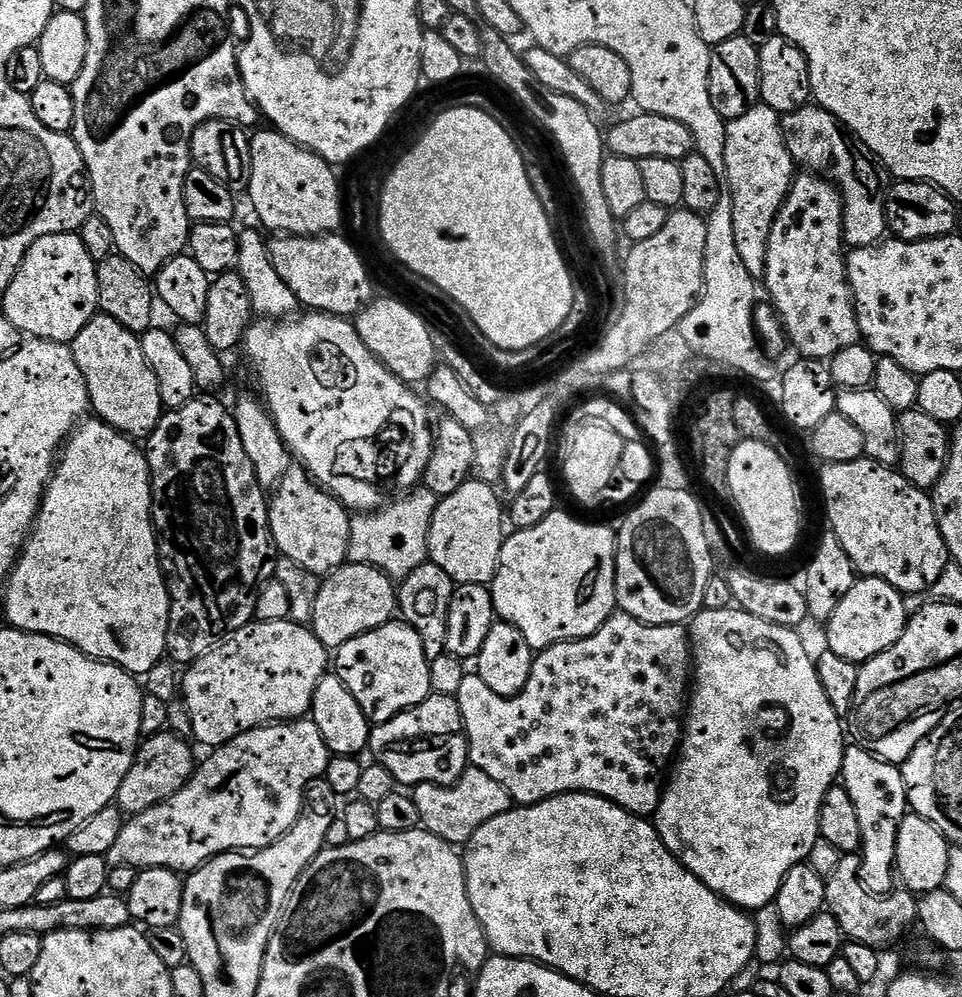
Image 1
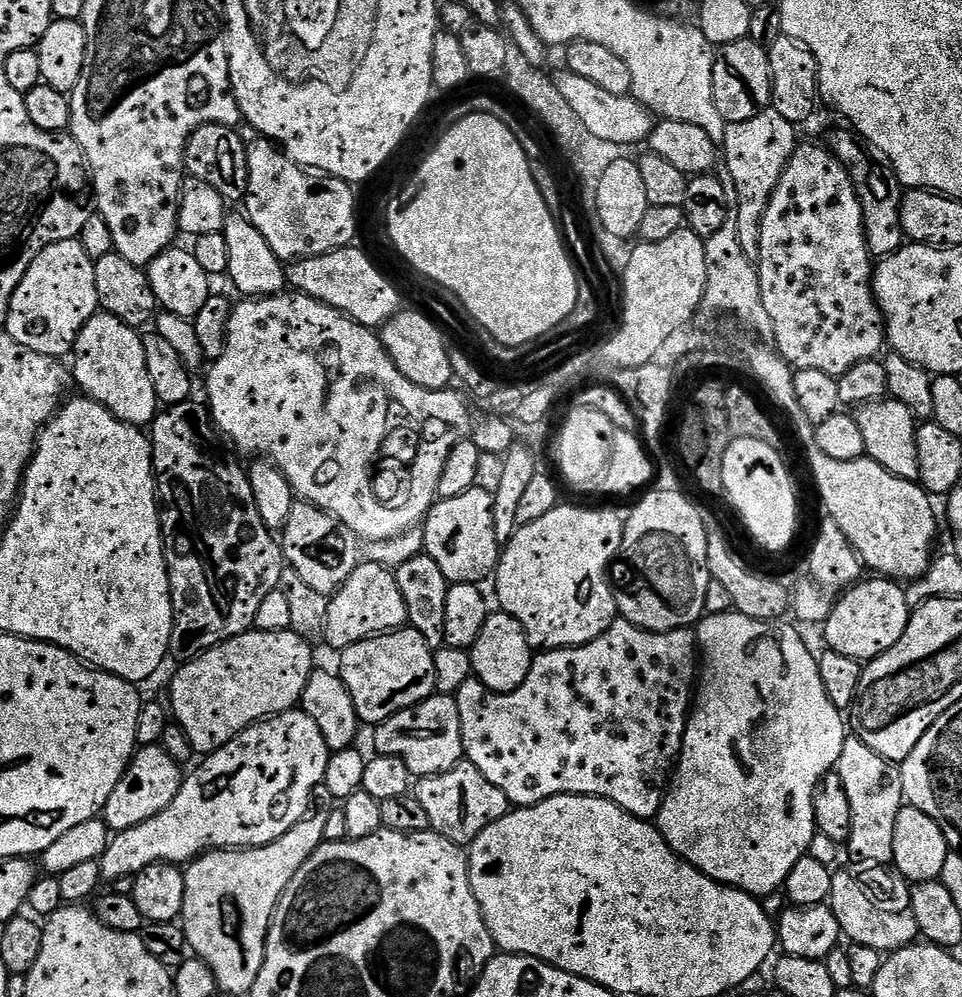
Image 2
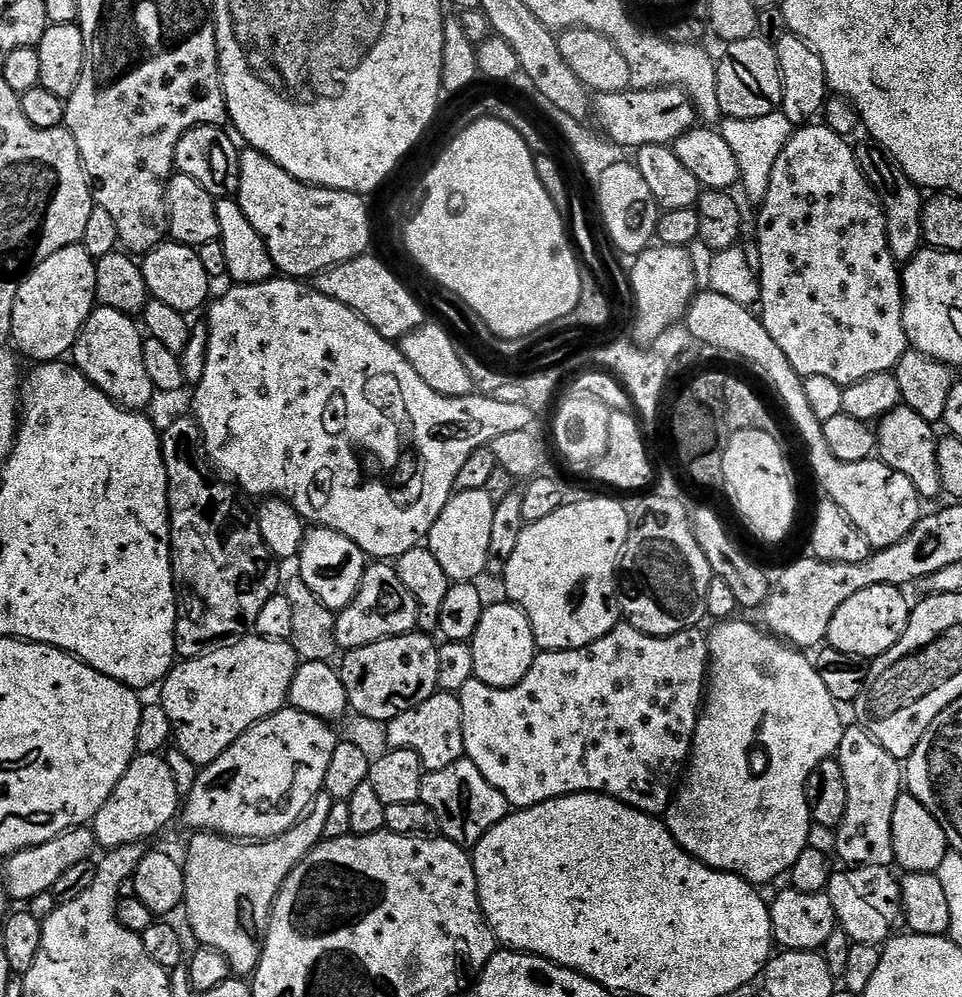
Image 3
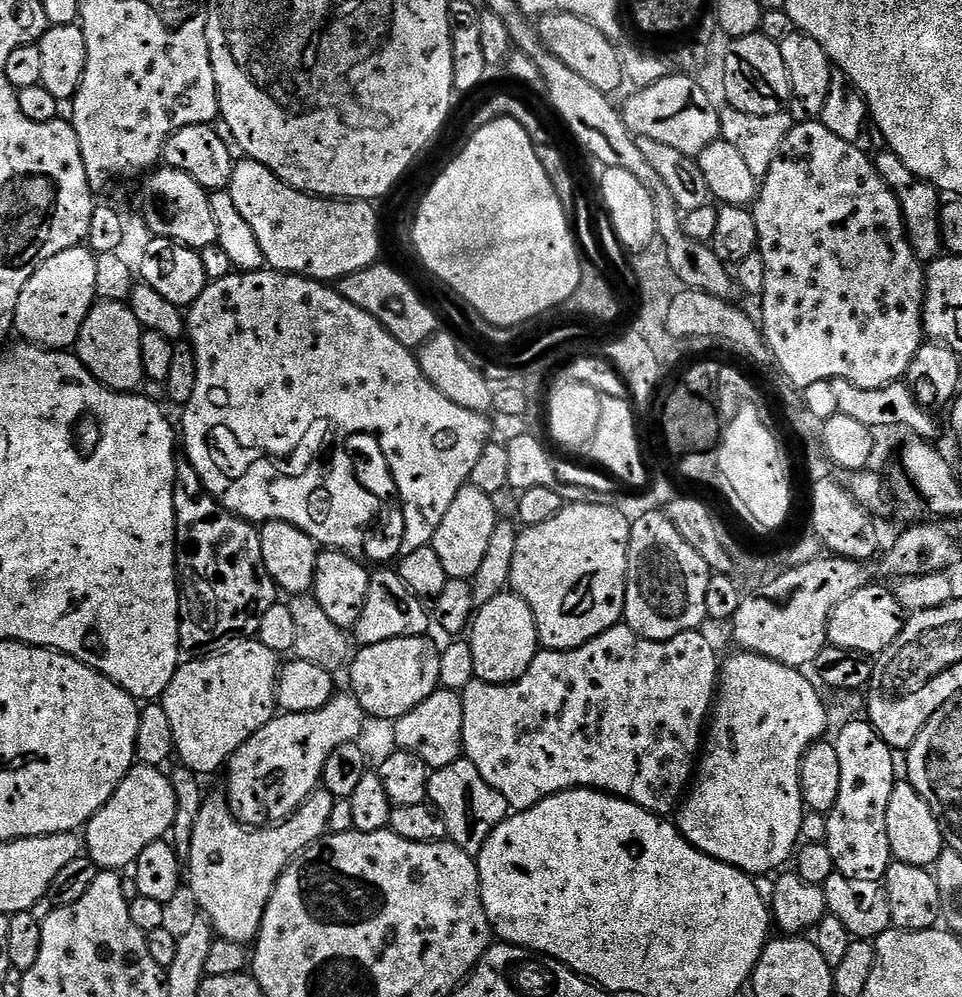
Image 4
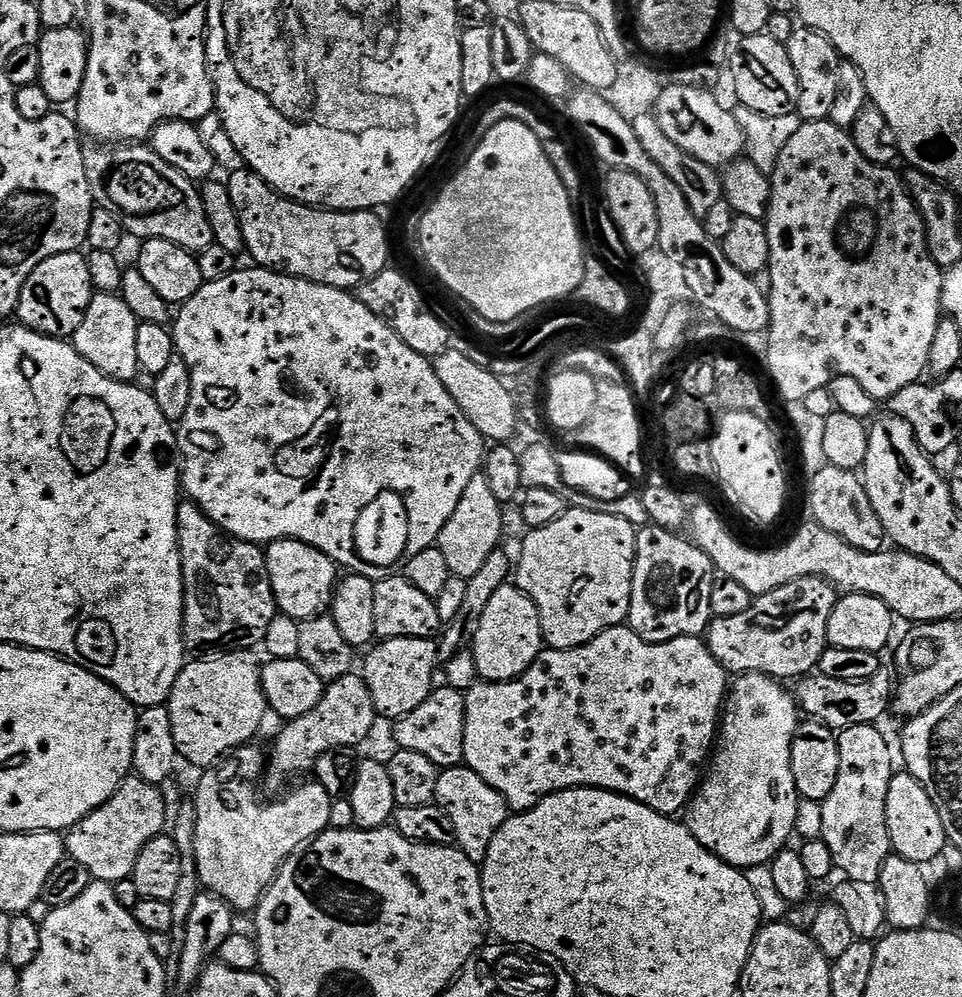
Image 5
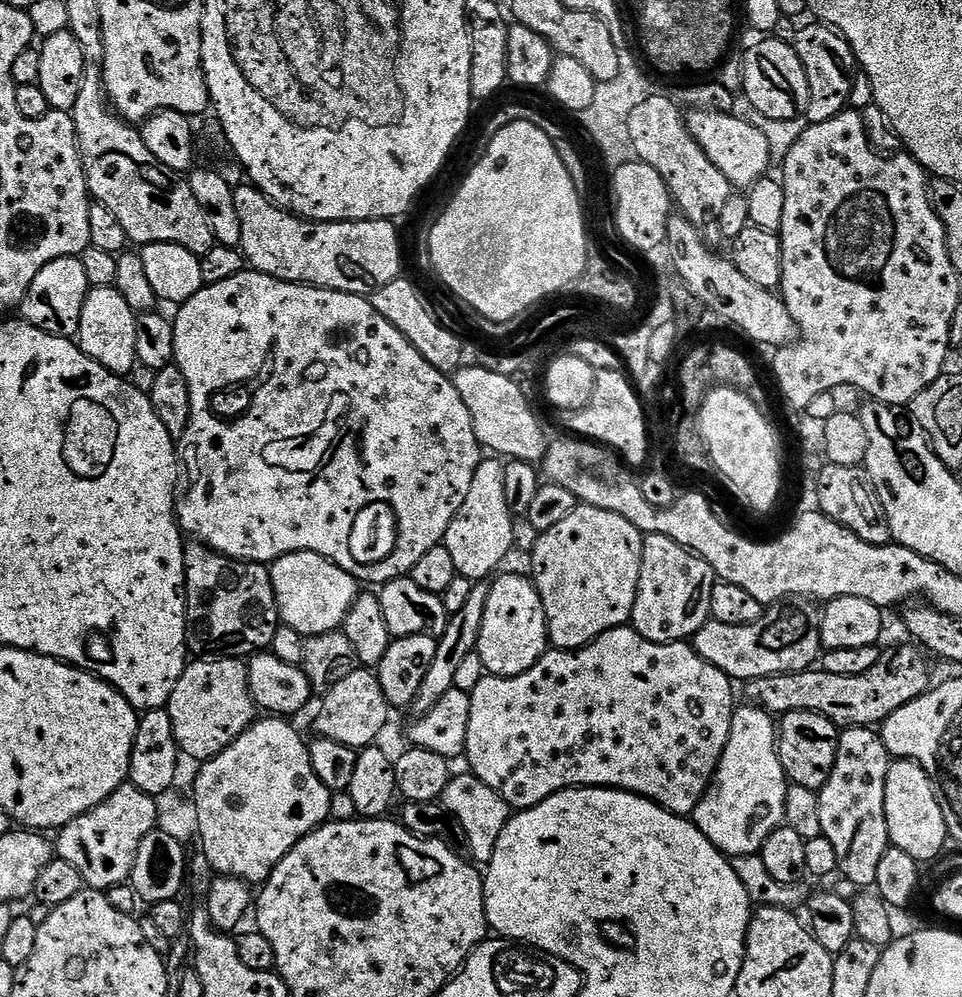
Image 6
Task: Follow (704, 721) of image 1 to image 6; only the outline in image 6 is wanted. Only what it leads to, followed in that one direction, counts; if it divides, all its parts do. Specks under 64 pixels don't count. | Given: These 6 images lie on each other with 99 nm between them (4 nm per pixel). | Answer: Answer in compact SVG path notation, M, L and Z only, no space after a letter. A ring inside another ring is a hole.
M755 706L743 707L737 707L732 713L730 738L712 785L690 817L712 845L729 858L754 856L764 849L766 838L784 824L790 787L780 761L778 724L773 713Z

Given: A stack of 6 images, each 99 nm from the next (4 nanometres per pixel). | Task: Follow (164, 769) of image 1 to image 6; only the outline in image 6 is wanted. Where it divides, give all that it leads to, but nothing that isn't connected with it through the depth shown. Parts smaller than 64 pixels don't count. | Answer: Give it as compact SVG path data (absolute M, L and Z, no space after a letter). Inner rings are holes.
M125 782L106 798L106 802L59 829L57 836L60 837L55 837L54 852L59 859L75 866L87 887L107 890L118 887L131 877L134 858L138 858L138 846L142 846L142 838L156 827L156 797Z

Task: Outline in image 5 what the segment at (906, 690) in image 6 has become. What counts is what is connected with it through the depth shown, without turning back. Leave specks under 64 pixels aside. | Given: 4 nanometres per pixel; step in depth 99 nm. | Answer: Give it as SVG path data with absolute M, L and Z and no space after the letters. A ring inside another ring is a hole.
M881 666L878 674L874 674L874 678L866 678L862 682L838 682L838 678L809 674L796 686L797 688L794 688L796 702L799 711L805 717L818 720L833 730L843 730L850 726L880 722L893 707L897 681L891 667Z

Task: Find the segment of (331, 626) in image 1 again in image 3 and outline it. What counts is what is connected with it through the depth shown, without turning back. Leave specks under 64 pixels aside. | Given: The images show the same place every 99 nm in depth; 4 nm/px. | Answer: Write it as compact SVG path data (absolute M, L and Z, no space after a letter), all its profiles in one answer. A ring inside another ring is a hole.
M372 562L362 574L362 582L358 586L358 594L336 617L334 638L340 650L351 650L370 646L374 642L382 642L386 638L405 636L417 631L418 605L410 595L410 590L402 586L402 578L398 578L395 567L388 562Z

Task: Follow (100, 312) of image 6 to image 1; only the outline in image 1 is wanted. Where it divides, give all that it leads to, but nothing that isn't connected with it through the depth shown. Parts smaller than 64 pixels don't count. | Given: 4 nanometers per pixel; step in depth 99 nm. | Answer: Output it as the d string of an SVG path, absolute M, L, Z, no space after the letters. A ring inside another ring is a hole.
M98 314L80 331L78 338L72 341L70 347L72 357L78 362L78 370L82 370L86 378L91 411L105 424L110 425L111 428L117 428L125 436L133 438L151 436L166 409L162 402L162 394L158 394L158 378L154 378L154 370L150 370L146 362L146 354L142 354L140 349L140 336L126 330L126 326L114 322L114 318Z

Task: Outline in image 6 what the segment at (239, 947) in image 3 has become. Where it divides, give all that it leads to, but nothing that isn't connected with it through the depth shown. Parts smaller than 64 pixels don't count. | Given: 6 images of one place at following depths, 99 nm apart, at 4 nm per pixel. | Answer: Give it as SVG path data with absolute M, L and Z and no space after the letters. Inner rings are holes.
M284 718L257 719L234 742L230 742L230 746L199 765L200 773L194 777L198 841L204 847L204 856L213 873L239 876L249 886L262 886L278 862L282 862L282 858L294 850L297 842L329 819L332 793L322 778L314 774L308 744L292 724L295 723Z

